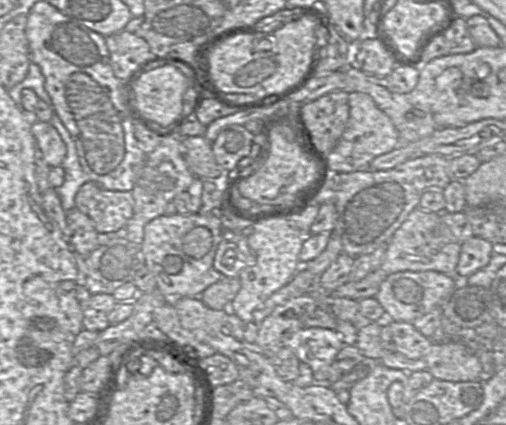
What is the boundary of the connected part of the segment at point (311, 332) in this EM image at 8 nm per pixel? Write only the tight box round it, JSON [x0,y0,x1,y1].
[285,327,345,386]

